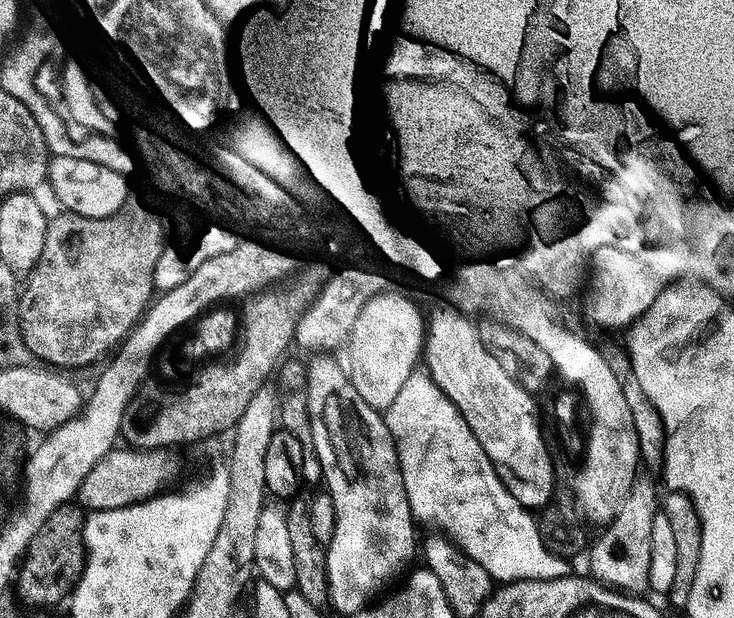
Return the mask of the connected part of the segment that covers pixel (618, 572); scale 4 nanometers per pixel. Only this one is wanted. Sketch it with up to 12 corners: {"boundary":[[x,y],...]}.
{"boundary":[[639,479],[591,547],[597,583],[649,593],[651,535],[660,510]]}

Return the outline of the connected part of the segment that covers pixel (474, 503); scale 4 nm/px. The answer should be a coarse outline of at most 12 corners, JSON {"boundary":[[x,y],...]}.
{"boundary":[[430,378],[386,413],[413,517],[493,581],[569,561]]}

